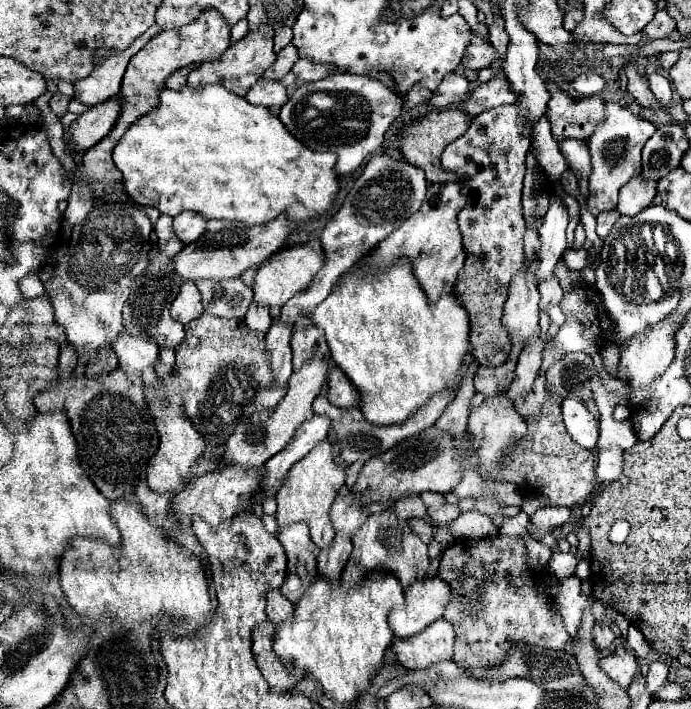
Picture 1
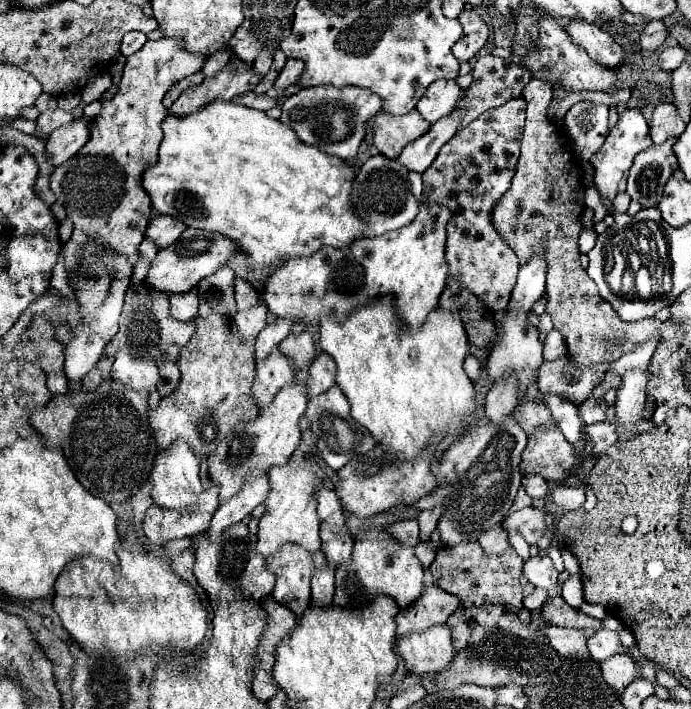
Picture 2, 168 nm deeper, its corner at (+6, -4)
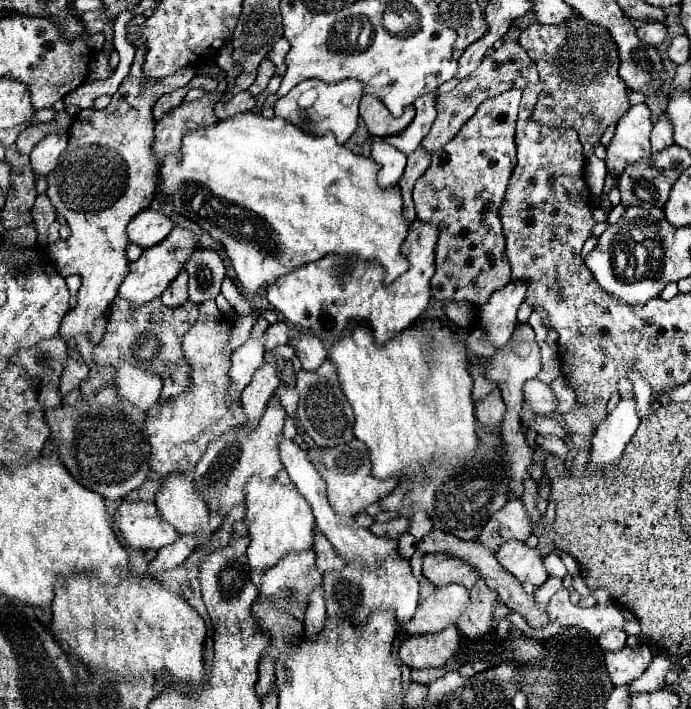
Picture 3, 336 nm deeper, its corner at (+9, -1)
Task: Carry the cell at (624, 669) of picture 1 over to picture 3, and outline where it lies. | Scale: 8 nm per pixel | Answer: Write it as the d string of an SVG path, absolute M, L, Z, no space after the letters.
M650 645L624 647L616 653L606 653L606 667L614 685L628 685L638 679L652 661Z

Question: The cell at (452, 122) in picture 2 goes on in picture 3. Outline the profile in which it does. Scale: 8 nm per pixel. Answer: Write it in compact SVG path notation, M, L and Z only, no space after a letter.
M418 147L412 155L408 155L408 165L406 165L406 169L404 169L404 175L402 175L402 179L398 181L398 185L402 187L402 193L404 193L404 205L406 205L406 219L410 219L410 221L414 221L416 219L416 213L414 211L410 211L410 209L414 209L414 203L412 203L412 187L414 187L414 183L416 183L416 179L426 171L430 167L430 155L422 149L422 147Z

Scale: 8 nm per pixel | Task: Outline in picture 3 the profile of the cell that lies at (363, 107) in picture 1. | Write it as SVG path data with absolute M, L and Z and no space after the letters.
M308 79L298 83L288 95L280 97L274 105L274 113L292 125L308 131L312 135L324 135L324 131L332 131L338 143L346 143L346 139L356 131L358 125L358 103L362 99L362 83L356 79L342 79L338 83L326 83L320 79Z

